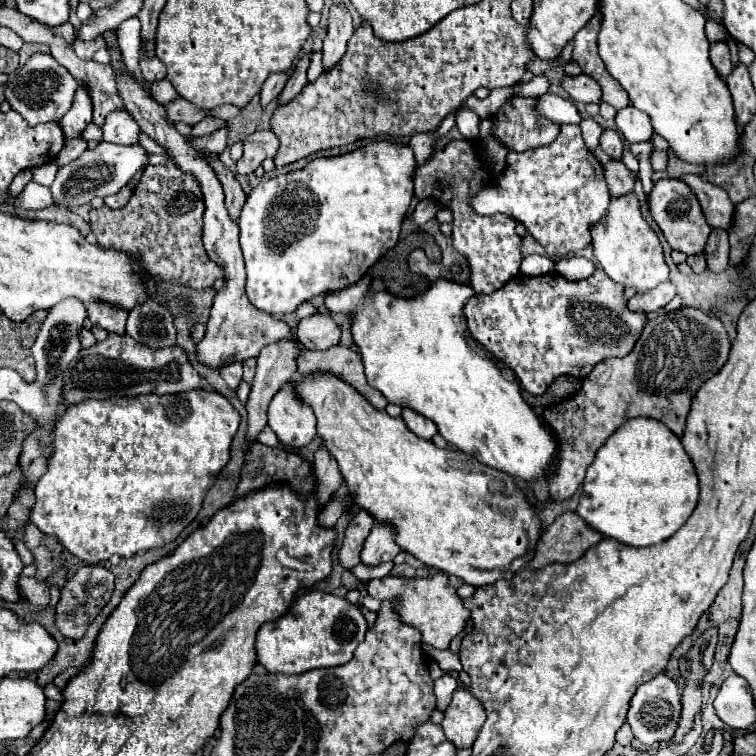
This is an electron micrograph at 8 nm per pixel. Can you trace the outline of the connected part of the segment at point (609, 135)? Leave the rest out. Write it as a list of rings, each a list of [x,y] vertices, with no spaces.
[[[604,130],[602,138],[600,138],[600,148],[612,158],[612,160],[620,160],[622,152],[624,152],[624,142],[620,138],[618,132],[614,130]]]

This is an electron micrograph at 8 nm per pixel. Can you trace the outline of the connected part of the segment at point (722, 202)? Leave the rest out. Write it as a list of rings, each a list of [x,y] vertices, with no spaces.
[[[696,174],[680,176],[680,180],[684,184],[688,184],[690,190],[696,194],[708,224],[712,228],[728,230],[730,222],[732,222],[732,214],[734,214],[734,204],[730,202],[728,194],[720,186],[714,186],[706,178],[696,176]]]

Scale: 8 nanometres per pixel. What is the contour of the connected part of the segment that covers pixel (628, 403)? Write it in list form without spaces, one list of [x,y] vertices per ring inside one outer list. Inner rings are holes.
[[[680,308],[676,312],[656,310],[648,314],[644,332],[628,356],[608,358],[596,364],[572,398],[550,406],[540,414],[558,442],[558,462],[554,474],[548,474],[546,478],[550,498],[554,502],[572,498],[582,484],[596,450],[630,418],[648,416],[662,420],[676,436],[682,436],[692,396],[700,384],[724,366],[728,352],[728,334],[722,322],[708,312]]]

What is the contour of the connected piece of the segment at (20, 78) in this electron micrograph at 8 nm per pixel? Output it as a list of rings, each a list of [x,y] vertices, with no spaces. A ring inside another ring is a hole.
[[[36,52],[22,68],[16,70],[16,76],[8,78],[8,88],[4,94],[12,110],[20,112],[30,126],[36,126],[40,122],[60,122],[60,118],[72,108],[76,86],[78,84],[72,74],[62,64],[58,64],[52,54]]]

